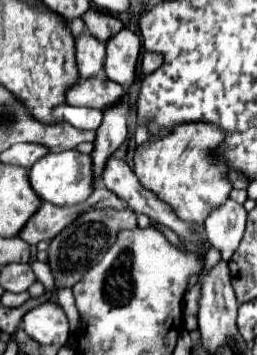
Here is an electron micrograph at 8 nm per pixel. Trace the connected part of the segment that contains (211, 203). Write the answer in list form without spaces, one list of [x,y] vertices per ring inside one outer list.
[[[191,123],[175,127],[175,131],[163,139],[151,137],[135,151],[135,175],[139,177],[139,183],[155,193],[157,199],[167,203],[173,213],[197,233],[205,231],[205,219],[227,201],[231,191],[231,183],[227,181],[227,165],[211,155],[219,141],[223,141],[219,127]]]

